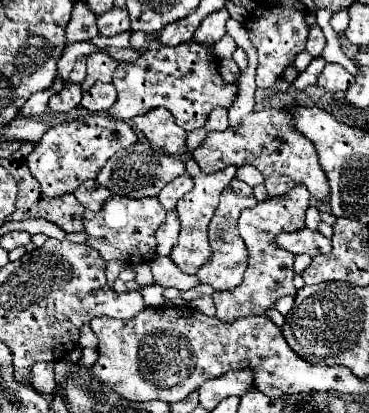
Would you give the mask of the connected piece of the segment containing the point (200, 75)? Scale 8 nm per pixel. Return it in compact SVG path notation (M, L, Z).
M159 38L151 40L143 56L135 62L121 62L117 66L113 72L113 86L117 88L117 102L109 108L111 118L129 122L153 108L167 108L185 132L203 128L211 110L217 106L229 108L239 94L237 82L221 78L215 54L195 40L179 46L161 46Z

